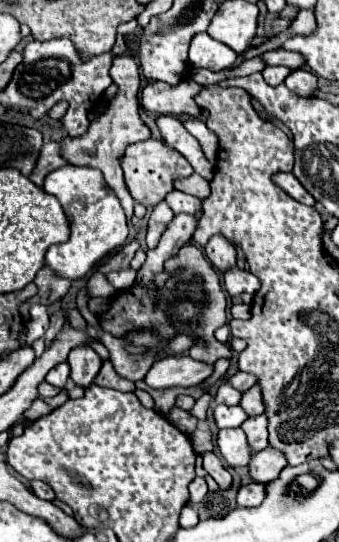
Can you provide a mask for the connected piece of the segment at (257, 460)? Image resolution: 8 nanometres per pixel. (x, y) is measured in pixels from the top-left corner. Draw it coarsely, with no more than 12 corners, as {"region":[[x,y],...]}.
{"region":[[270,446],[254,452],[248,474],[254,482],[276,480],[286,458]]}

